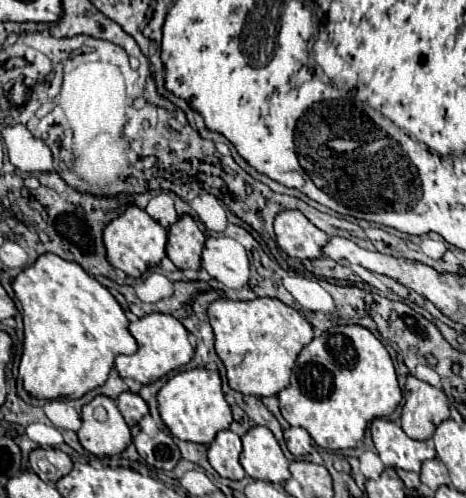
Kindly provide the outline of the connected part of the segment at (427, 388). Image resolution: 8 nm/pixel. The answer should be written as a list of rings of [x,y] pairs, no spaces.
[[[414,376],[406,378],[402,430],[414,440],[428,440],[436,426],[450,418],[448,398],[440,388],[434,388]]]

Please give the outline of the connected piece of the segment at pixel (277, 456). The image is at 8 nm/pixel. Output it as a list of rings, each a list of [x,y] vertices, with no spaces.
[[[252,426],[242,436],[240,464],[250,478],[268,482],[286,482],[290,478],[288,460],[280,450],[278,440],[266,426]]]

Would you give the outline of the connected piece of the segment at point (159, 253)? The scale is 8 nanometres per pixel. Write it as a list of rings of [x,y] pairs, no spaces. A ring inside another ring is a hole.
[[[128,206],[118,218],[114,218],[102,234],[104,246],[106,246],[106,258],[108,262],[126,272],[132,278],[142,276],[148,268],[154,268],[160,264],[160,260],[166,256],[166,228],[162,228],[156,220],[152,220],[142,208]]]

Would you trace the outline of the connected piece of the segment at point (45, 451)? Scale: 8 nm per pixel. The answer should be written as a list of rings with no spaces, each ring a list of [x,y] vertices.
[[[36,448],[30,452],[30,468],[44,482],[56,482],[72,470],[72,460],[54,448]]]

